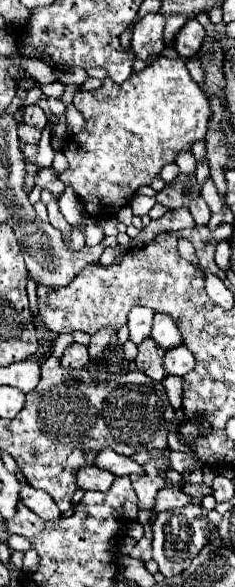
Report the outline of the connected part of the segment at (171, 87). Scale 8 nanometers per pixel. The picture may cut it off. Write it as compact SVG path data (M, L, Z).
M158 56L150 66L138 74L132 74L122 84L104 82L98 90L76 92L74 106L84 114L86 128L80 134L68 136L64 156L70 166L60 174L60 180L74 188L74 192L82 198L86 212L94 218L114 216L130 202L128 198L134 196L138 186L146 184L146 178L152 180L158 176L164 164L174 162L182 150L192 150L194 142L204 142L206 124L212 116L208 98L192 80L184 60L166 56Z

